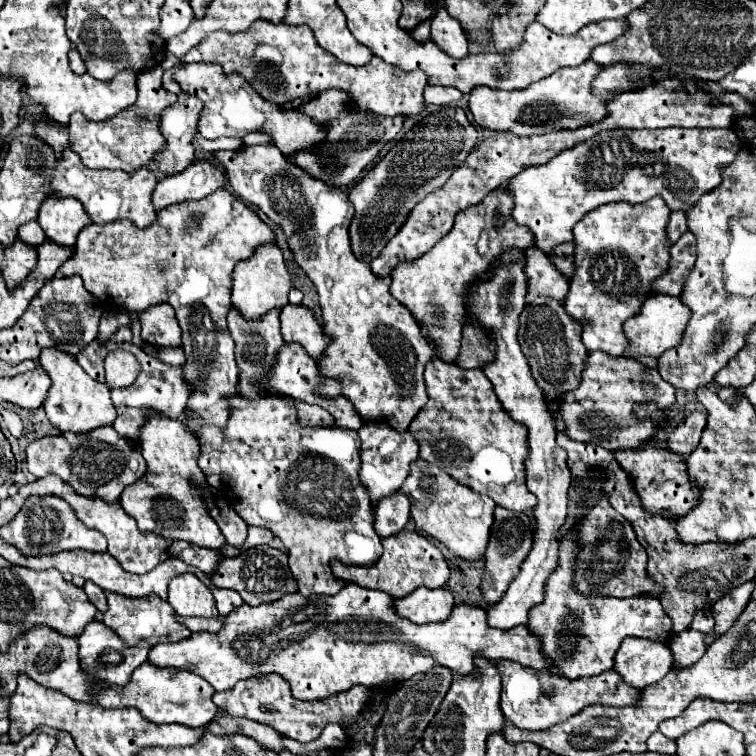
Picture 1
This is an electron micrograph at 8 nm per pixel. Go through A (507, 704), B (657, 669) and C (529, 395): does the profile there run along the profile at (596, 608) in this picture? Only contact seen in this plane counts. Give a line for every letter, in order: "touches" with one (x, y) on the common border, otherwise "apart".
A: touches (583, 677)
B: touches (638, 637)
C: touches (546, 581)

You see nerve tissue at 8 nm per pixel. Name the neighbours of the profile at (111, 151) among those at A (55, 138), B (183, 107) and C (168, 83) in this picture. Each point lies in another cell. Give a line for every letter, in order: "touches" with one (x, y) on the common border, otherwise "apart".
A: touches (69, 136)
B: touches (160, 130)
C: touches (164, 88)

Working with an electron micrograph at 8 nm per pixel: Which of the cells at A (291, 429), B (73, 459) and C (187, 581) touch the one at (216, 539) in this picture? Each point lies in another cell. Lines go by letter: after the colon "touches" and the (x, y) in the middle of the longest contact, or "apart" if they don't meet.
A: touches (197, 459)
B: touches (123, 490)
C: apart

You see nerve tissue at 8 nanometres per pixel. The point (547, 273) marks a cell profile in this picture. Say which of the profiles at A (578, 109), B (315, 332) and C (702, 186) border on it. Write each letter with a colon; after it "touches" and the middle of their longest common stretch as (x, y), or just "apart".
A: apart
B: apart
C: touches (542, 250)

